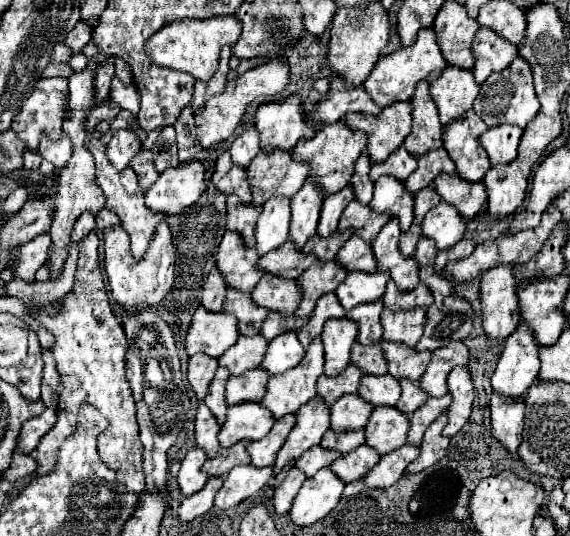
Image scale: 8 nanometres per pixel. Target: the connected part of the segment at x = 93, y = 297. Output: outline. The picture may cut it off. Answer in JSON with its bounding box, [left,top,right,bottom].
[37,232,145,492]

